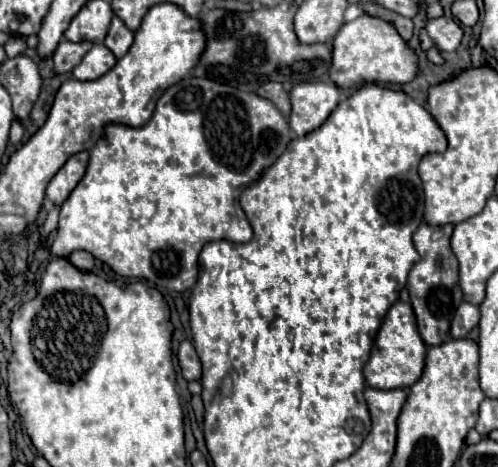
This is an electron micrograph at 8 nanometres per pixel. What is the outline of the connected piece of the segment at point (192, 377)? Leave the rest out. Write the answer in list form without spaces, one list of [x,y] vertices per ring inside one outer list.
[[[182,341],[178,349],[178,363],[186,381],[198,381],[202,377],[202,363],[190,341]]]

